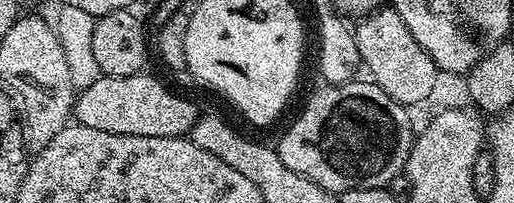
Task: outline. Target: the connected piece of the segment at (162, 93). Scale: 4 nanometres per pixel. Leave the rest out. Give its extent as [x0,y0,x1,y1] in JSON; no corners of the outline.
[73,74,201,138]

